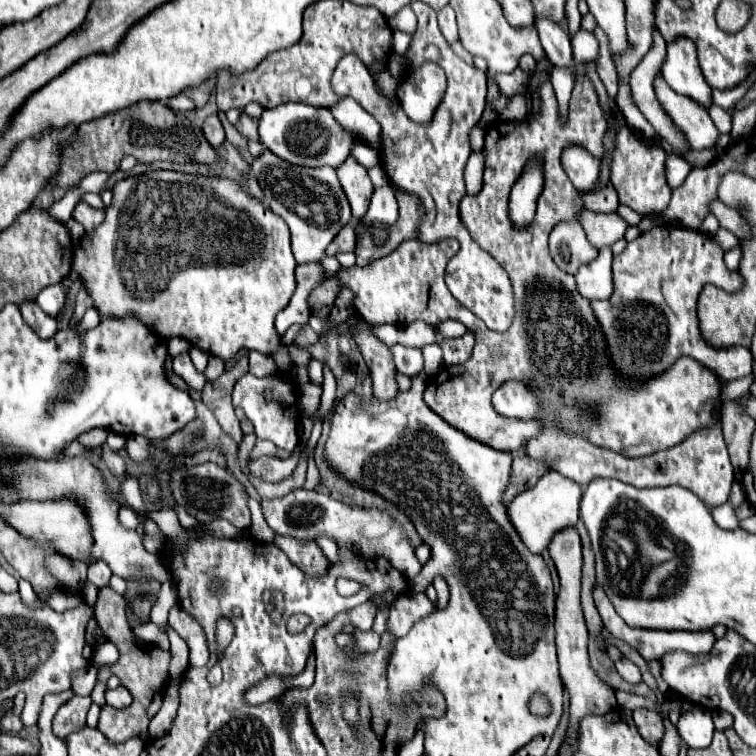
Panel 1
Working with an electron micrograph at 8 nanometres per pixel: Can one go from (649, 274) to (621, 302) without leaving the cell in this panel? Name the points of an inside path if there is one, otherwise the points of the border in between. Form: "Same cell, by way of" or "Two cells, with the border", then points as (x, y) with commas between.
Same cell, by way of (631, 285)

